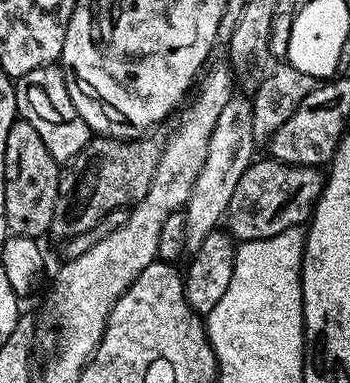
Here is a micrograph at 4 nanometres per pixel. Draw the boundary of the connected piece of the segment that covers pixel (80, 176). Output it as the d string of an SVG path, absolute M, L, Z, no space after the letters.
M154 137L140 139L91 138L90 144L76 158L71 159L65 170L58 176L56 209L52 217L49 234L55 235L58 241L71 239L73 235L79 235L88 229L92 229L108 213L129 209L135 203L140 202L144 193L148 193L148 185L152 185L156 165L160 165L160 157L162 156L163 144L150 138Z

